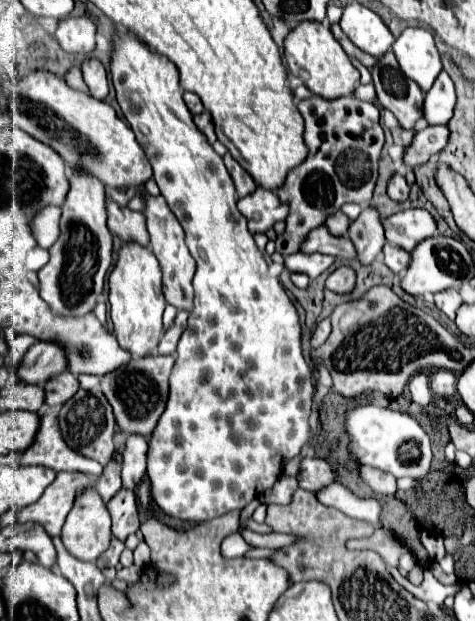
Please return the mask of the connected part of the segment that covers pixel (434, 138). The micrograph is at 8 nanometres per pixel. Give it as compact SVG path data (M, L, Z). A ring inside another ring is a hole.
M427 126L425 130L417 132L405 150L403 156L405 166L415 168L425 164L431 154L437 154L445 148L447 138L449 138L449 130L445 126Z

